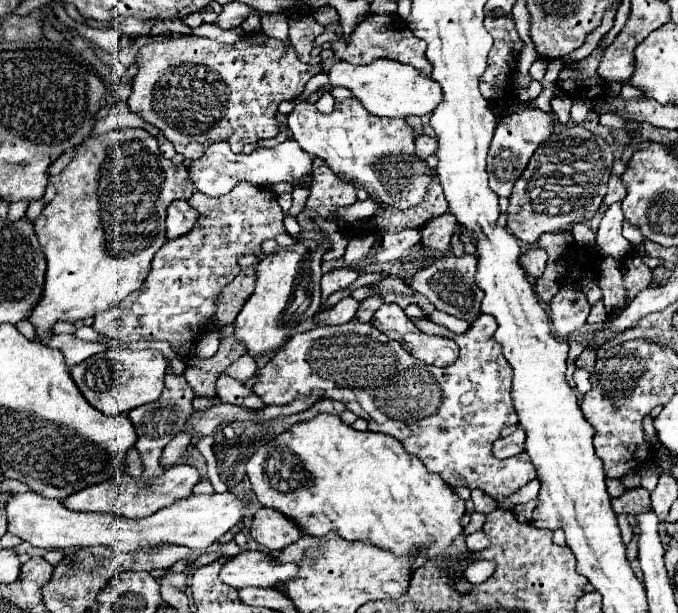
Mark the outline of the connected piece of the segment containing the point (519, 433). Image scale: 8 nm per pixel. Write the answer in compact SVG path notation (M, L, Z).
M517 426L517 430L507 436L507 438L499 438L493 444L493 454L495 458L511 458L523 452L523 444L525 444L525 430L521 430L521 426Z

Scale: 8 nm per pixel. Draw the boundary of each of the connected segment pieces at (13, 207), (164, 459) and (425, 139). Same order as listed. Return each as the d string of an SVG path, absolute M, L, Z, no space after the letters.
M26 200L11 203L7 216L8 220L11 220L11 222L15 222L15 220L19 220L19 218L22 218L25 215L28 205L29 202L27 202Z
M181 432L167 444L161 455L161 464L165 466L173 466L177 460L184 455L188 445L191 443L191 436Z
M417 136L415 146L417 146L417 154L423 156L423 158L437 152L437 140L433 136Z

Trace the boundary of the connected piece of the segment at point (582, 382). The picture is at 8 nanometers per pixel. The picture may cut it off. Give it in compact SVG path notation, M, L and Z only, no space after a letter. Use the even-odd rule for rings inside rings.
M577 368L577 370L575 370L575 374L573 374L573 378L575 378L575 384L577 384L577 390L579 390L579 394L587 394L587 392L591 390L589 374L587 374L585 370Z

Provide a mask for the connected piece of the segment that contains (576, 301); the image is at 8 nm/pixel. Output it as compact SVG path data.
M563 286L555 298L551 300L551 324L553 332L565 340L585 326L585 320L591 312L591 304L587 302L581 288Z

